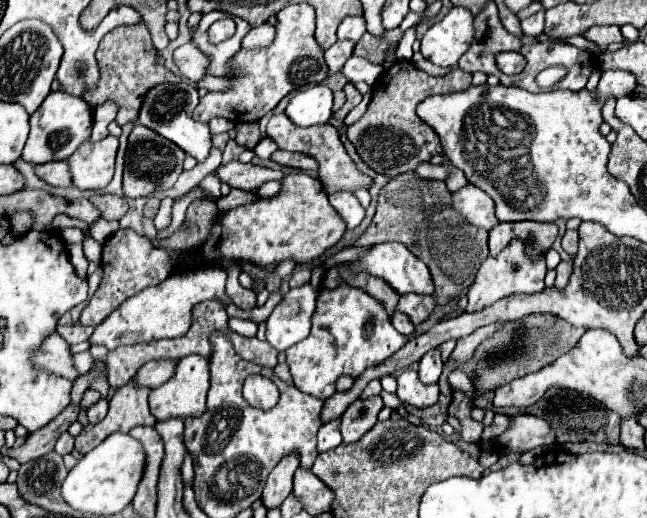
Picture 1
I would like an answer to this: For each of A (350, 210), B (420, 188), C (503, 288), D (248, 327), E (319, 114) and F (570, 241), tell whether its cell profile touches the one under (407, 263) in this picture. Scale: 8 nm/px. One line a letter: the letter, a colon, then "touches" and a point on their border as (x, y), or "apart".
A: apart
B: touches (415, 256)
C: apart
D: apart
E: apart
F: apart

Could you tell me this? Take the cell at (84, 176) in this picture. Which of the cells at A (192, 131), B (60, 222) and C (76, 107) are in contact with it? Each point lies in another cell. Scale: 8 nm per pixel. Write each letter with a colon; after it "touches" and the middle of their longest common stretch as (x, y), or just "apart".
A: apart
B: apart
C: touches (76, 148)

